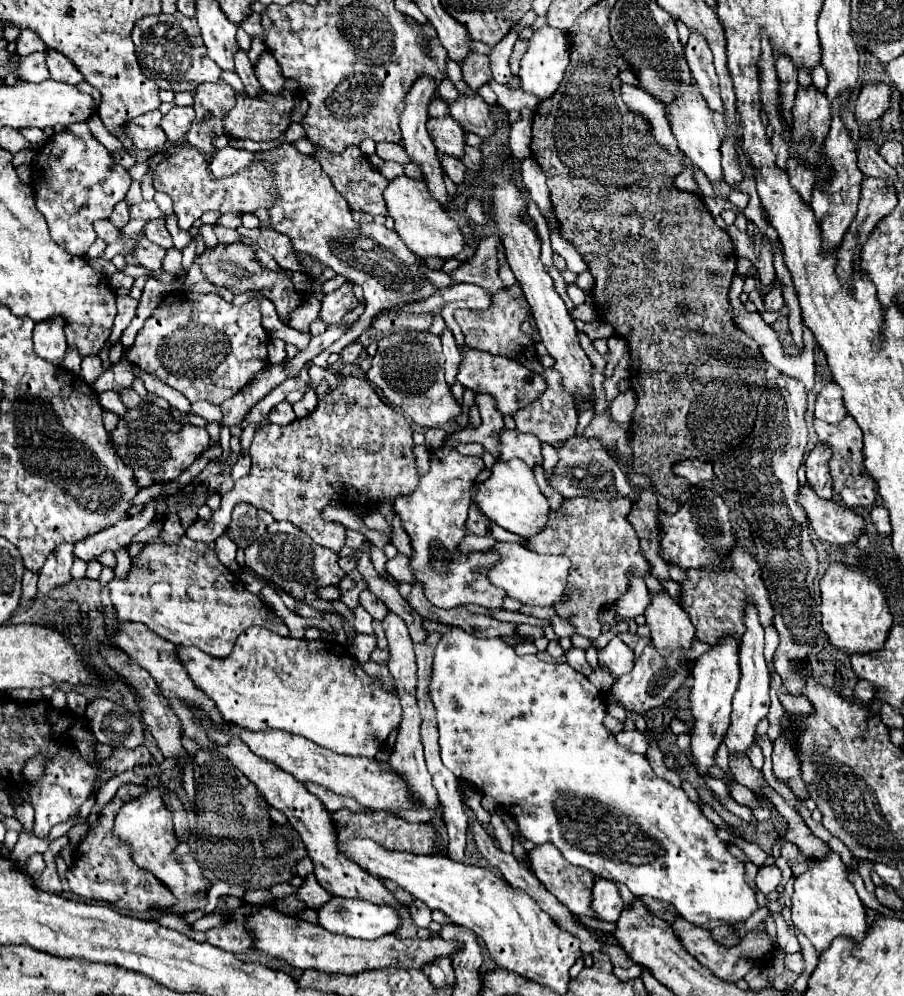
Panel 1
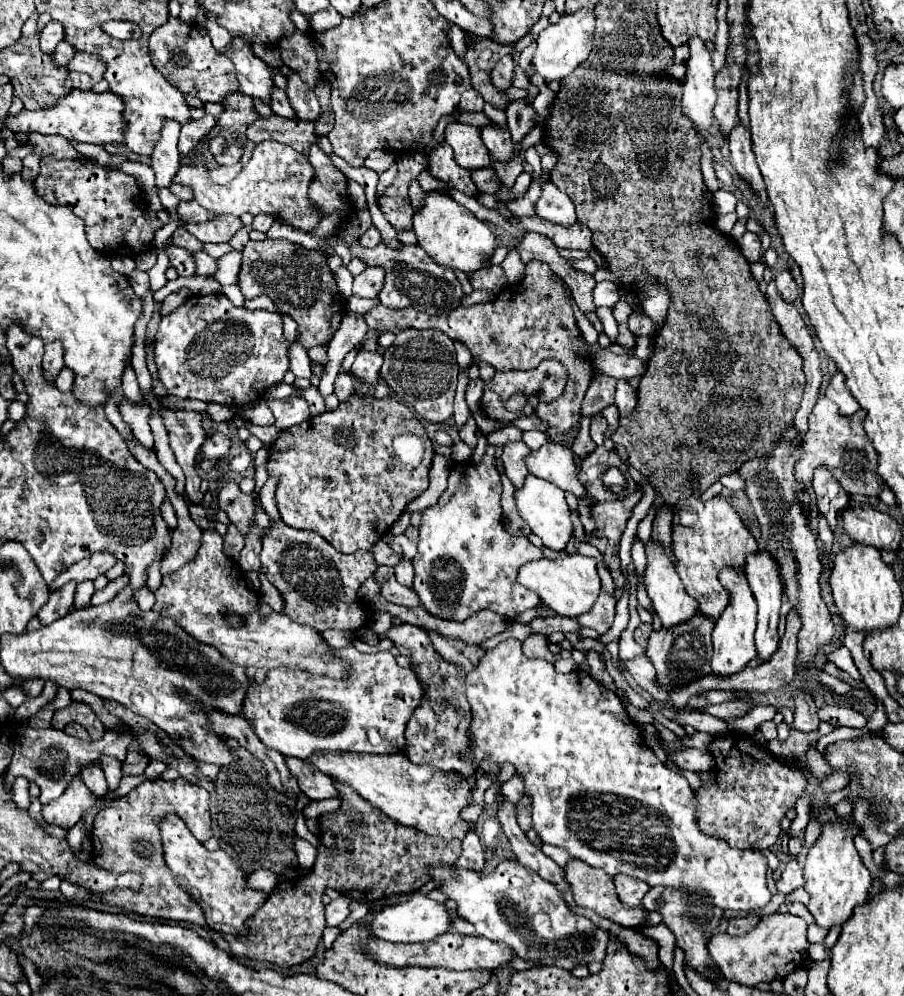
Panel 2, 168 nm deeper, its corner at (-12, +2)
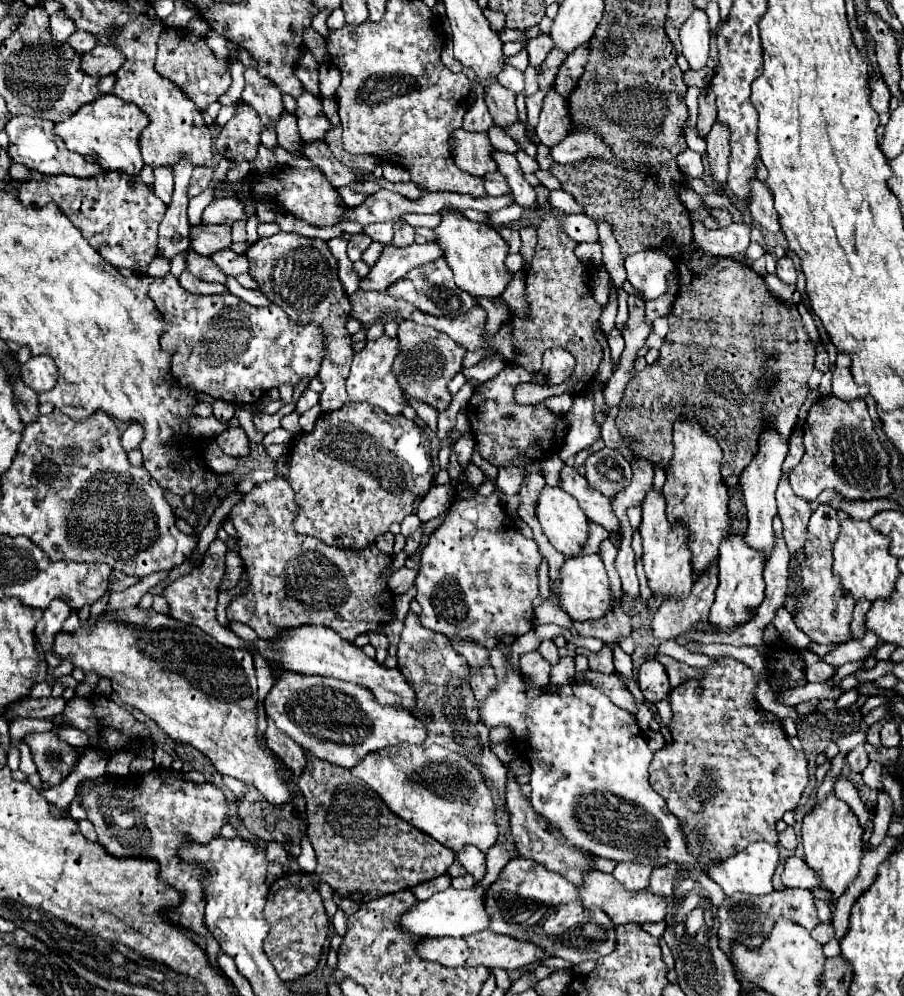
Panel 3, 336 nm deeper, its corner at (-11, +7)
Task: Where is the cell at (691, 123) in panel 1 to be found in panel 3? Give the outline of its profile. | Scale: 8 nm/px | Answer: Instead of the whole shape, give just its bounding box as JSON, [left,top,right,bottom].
[680,11,710,71]

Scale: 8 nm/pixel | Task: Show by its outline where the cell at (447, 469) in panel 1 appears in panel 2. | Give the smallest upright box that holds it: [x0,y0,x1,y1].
[413,446,543,622]

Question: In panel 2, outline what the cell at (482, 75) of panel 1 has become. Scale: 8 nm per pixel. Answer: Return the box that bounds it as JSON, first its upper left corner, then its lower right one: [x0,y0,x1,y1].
[491,56,515,90]

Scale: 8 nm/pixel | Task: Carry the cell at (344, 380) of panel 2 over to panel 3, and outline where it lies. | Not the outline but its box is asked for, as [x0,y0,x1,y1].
[246,231,354,413]

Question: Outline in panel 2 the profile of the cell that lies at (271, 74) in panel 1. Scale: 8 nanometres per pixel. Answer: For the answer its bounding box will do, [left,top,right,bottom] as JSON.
[287,72,323,122]

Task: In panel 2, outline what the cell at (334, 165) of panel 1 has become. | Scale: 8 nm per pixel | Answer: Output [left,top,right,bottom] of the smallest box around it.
[379,184,413,230]

